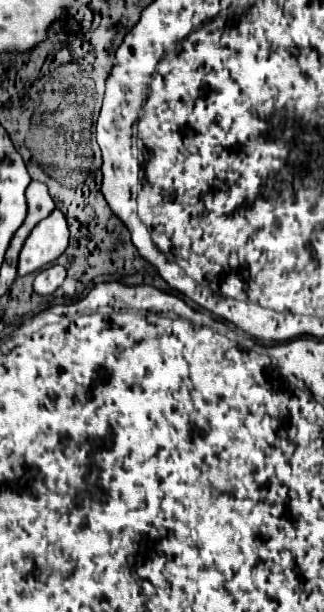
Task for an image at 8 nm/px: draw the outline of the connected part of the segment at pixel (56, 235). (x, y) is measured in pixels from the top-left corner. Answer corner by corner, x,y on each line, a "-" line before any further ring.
55,209
49,217
35,225
19,255
19,275
29,275
41,267
55,263
69,245
67,217

